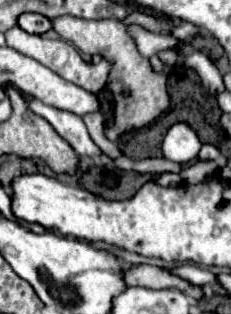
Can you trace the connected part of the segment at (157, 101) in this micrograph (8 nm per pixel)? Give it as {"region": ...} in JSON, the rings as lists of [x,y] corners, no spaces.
{"region":[[[57,16],[51,20],[53,30],[67,42],[71,42],[83,54],[101,54],[107,60],[113,60],[115,66],[109,76],[109,90],[115,96],[115,124],[107,128],[105,134],[109,140],[117,140],[123,132],[131,128],[143,128],[151,124],[163,110],[169,108],[169,94],[167,94],[167,78],[161,72],[155,72],[151,62],[143,58],[135,48],[135,38],[129,34],[129,26],[117,20],[83,20],[77,16]]]}

